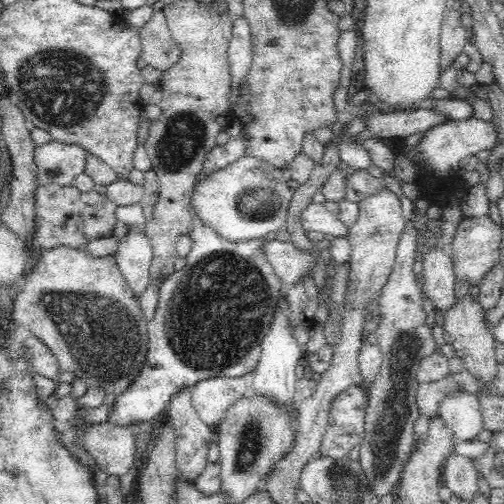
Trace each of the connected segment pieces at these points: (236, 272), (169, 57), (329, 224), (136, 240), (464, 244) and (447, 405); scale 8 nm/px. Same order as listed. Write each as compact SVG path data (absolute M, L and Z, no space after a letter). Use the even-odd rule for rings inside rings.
M245 135L239 138L229 139L226 144L214 146L202 162L202 168L196 174L196 180L192 189L188 192L191 204L189 214L192 222L190 238L192 250L185 256L185 265L180 270L172 272L168 278L162 280L159 286L159 296L156 309L152 318L148 320L149 341L146 362L142 365L134 382L115 400L112 410L109 412L109 420L122 426L130 427L136 422L150 422L159 419L163 415L170 398L182 390L192 387L196 382L204 378L216 378L216 376L238 376L249 378L246 372L246 356L252 352L252 370L256 368L261 356L261 340L271 327L277 304L286 290L282 279L275 273L273 266L268 262L264 251L260 246L264 240L274 239L270 234L259 239L249 241L230 242L220 236L215 230L206 226L198 217L194 209L193 194L195 188L202 179L208 178L214 171L226 168L234 161L245 156Z
M162 10L154 14L139 28L142 43L141 60L148 68L164 72L181 57L181 46L172 38L166 15Z
M313 202L301 213L301 224L308 232L323 232L335 237L347 236L349 230L342 222L341 213L333 214L323 204Z
M127 228L113 255L130 288L139 297L150 281L150 265L153 258L153 248L144 230Z
M488 215L479 218L462 219L452 239L453 271L457 282L468 282L470 286L478 286L479 281L500 258L500 240L503 236L500 226Z
M456 388L454 392L440 398L437 414L454 431L457 441L474 440L474 437L483 432L477 395L463 388Z

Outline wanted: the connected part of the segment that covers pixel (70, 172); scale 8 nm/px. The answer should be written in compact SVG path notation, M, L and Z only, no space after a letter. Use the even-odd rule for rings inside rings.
M57 141L37 147L34 154L36 184L72 185L75 178L84 170L84 161L88 154L80 146Z

